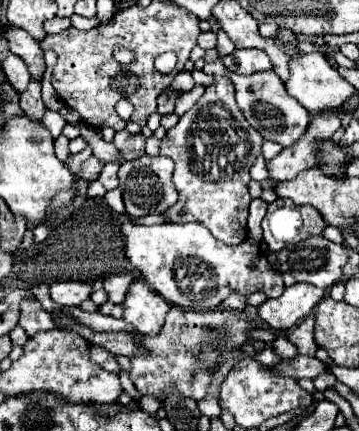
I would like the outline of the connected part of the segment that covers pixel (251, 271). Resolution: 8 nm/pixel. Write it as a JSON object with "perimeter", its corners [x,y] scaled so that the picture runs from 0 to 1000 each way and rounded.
{"perimeter":[[[702,462],[691,499],[694,550],[669,568],[630,568],[596,555],[563,517],[396,522],[351,494],[334,494],[329,513],[351,550],[357,606],[435,680],[446,680],[479,708],[535,708],[535,722],[585,722],[607,712],[646,675],[680,684],[735,675],[747,689],[786,684],[797,661],[780,633],[747,619],[741,592],[724,582],[730,494],[741,494],[730,485],[741,485],[741,471],[730,462]]]}

